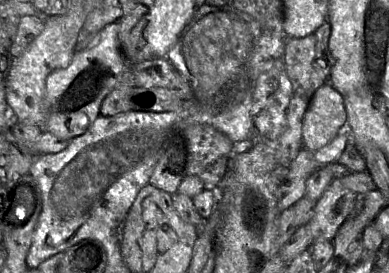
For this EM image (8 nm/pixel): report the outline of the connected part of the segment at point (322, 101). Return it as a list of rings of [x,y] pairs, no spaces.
[[[329,83],[314,93],[302,122],[303,146],[314,152],[330,143],[347,125],[342,95]]]

